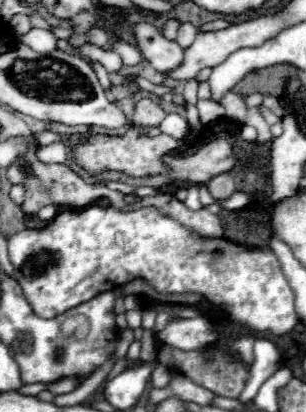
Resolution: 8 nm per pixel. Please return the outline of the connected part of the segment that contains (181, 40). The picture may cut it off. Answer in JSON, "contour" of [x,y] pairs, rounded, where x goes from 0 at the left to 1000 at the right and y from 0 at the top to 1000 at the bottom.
{"contour":[[[598,56],[592,66],[585,66],[585,85],[578,85],[578,104],[592,109],[592,114],[618,114],[631,100],[637,100],[637,85],[650,80],[650,70],[637,66],[637,61],[624,61],[624,56]]]}

